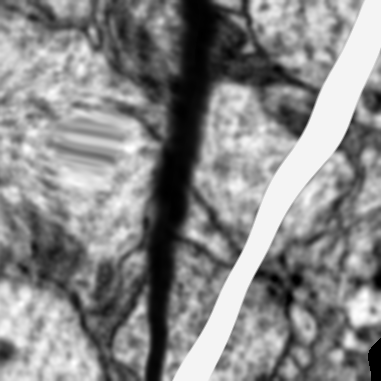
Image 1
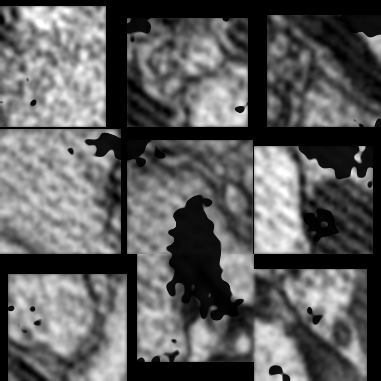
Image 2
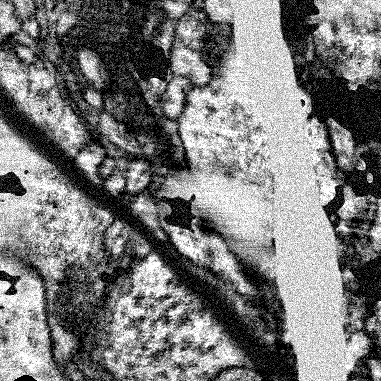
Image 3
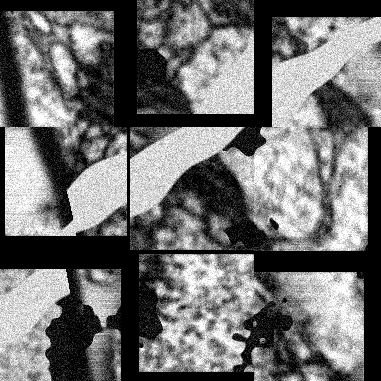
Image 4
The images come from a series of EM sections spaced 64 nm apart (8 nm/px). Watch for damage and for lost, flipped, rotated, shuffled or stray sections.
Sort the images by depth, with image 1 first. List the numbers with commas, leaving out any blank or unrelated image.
1, 3, 4, 2

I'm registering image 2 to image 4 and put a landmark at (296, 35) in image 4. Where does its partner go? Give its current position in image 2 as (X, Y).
(293, 305)

